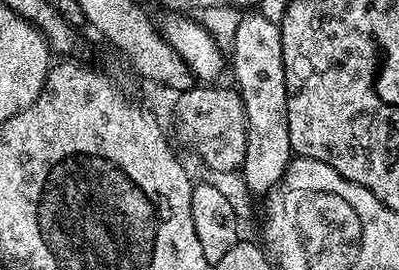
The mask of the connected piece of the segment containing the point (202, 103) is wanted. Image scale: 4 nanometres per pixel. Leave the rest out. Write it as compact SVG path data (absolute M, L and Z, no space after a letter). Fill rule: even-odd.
M193 85L181 92L174 103L174 119L178 122L178 131L186 138L186 143L198 154L198 159L214 171L234 171L241 168L246 152L246 114L242 108L242 96L233 86Z

